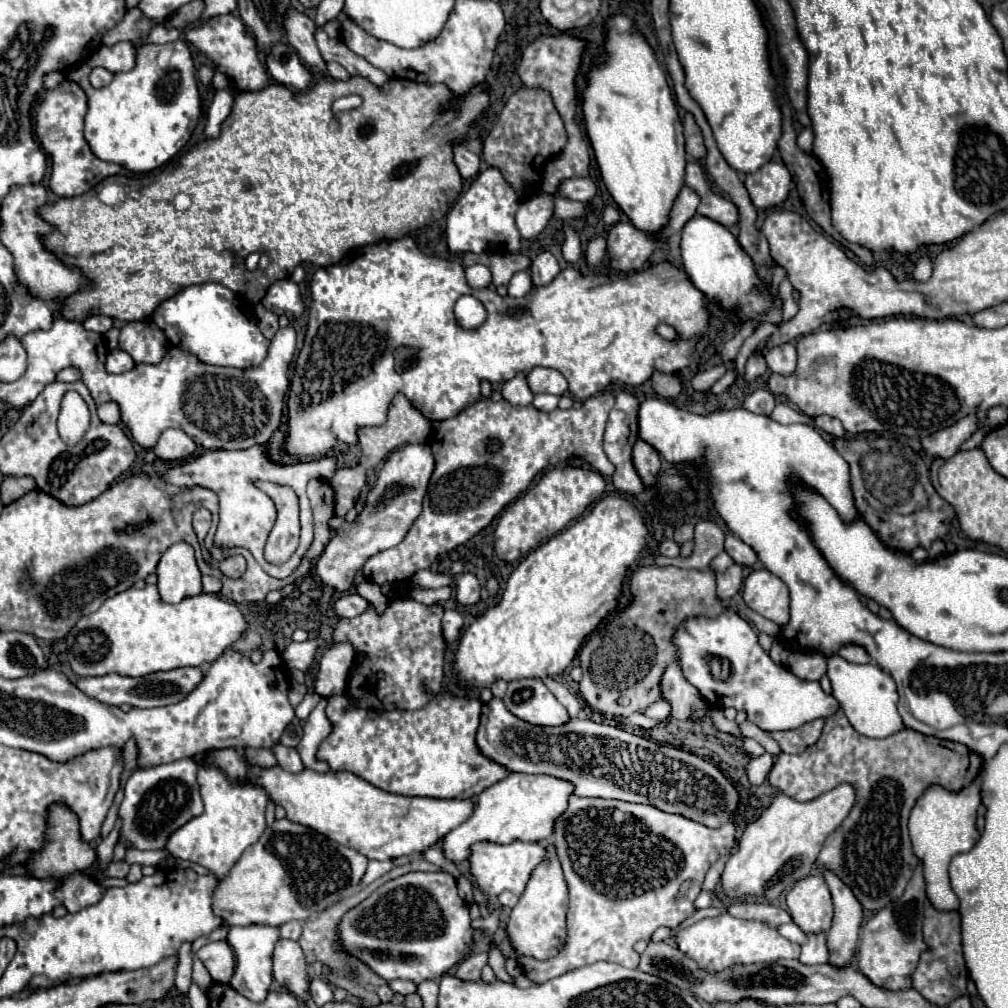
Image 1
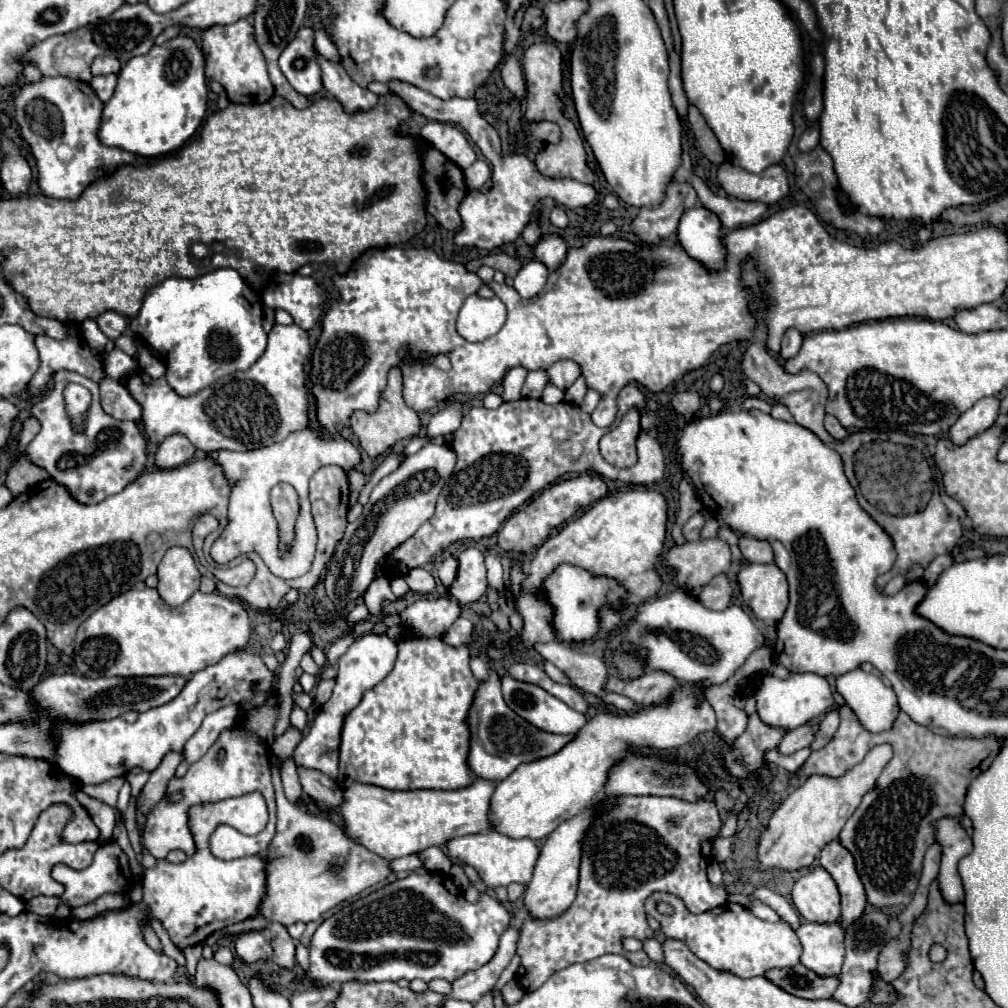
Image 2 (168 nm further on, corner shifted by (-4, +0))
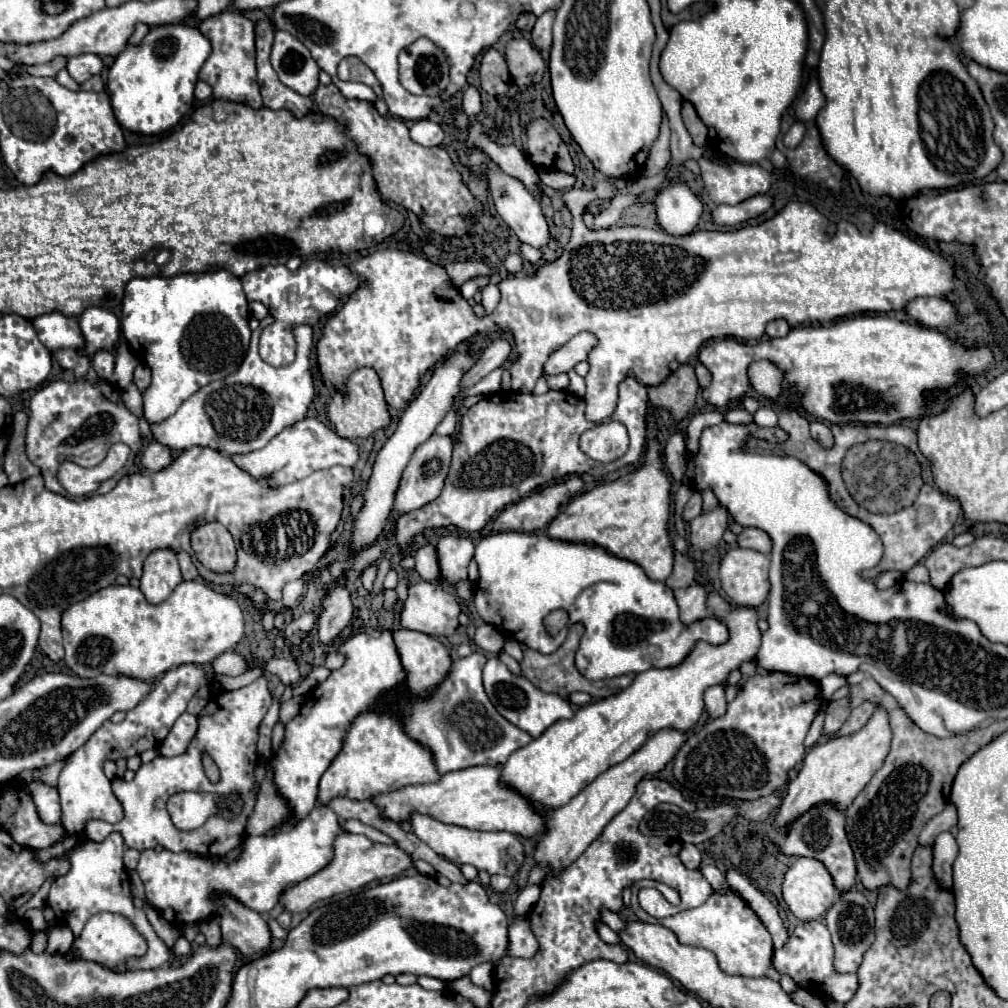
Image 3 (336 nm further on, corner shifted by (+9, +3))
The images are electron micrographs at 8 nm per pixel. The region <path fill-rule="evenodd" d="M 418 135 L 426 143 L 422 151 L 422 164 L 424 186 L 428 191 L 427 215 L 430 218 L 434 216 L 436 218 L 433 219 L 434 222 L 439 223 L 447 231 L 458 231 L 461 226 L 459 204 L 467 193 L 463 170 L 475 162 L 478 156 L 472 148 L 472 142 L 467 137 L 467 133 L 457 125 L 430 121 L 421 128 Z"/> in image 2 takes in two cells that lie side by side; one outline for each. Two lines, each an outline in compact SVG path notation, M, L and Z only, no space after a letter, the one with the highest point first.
M430 121L421 128L418 135L424 143L439 150L462 171L477 160L478 156L472 148L472 142L467 137L467 133L457 125Z
M426 144L422 151L422 164L424 167L424 186L428 191L428 200L426 204L427 215L433 219L434 222L439 223L447 231L458 231L461 226L461 218L459 215L459 204L464 197L466 197L467 186L464 178L464 173L456 164L441 154L433 146Z

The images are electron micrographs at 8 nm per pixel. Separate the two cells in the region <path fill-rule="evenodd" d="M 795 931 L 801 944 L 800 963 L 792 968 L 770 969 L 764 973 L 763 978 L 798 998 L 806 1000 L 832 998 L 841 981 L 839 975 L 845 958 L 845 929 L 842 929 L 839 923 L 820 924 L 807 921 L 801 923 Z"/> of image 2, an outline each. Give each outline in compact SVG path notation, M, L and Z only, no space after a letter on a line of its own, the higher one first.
M804 922L796 936L801 944L800 963L820 977L841 974L845 958L845 929L837 924Z
M801 963L792 968L770 969L764 973L763 978L770 980L772 984L779 986L788 994L806 1000L832 998L841 981L839 975L820 977L820 974L812 973L812 970L808 970Z

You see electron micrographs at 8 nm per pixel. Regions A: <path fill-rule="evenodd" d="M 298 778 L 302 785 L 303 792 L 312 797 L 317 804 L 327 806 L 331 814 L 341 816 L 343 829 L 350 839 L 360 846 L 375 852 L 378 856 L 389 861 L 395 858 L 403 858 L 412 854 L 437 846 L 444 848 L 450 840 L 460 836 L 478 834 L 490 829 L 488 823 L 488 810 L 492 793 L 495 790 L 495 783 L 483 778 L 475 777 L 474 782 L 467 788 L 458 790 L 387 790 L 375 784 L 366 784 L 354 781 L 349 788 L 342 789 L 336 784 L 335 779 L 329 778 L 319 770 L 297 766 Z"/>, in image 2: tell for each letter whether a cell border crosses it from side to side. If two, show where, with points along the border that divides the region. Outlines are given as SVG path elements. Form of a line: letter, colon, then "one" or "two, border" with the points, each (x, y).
A: two, border (343, 789), (342, 803), (329, 808)

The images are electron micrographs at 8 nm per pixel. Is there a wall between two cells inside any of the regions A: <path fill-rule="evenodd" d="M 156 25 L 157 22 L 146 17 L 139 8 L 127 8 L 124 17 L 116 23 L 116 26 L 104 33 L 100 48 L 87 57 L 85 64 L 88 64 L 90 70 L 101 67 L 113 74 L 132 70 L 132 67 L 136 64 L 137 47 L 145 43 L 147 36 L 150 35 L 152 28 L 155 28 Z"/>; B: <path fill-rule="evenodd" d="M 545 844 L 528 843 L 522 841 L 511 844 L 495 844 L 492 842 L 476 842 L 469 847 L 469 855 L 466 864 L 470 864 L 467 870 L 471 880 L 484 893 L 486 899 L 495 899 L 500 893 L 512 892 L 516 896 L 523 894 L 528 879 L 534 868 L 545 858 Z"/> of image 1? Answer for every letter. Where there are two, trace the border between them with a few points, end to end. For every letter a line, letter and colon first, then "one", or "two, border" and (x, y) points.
A: two, border (101, 45), (110, 46), (118, 41), (129, 41), (137, 46)
B: one

